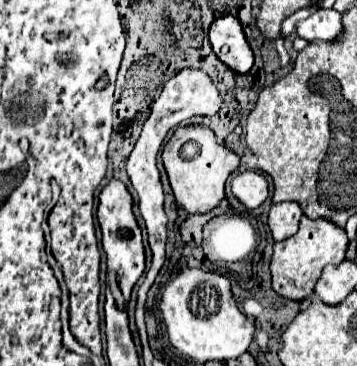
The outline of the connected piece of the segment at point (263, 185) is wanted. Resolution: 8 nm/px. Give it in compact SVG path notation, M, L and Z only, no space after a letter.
M247 170L243 174L237 174L231 180L231 192L235 194L235 198L241 204L245 204L249 210L253 210L253 208L261 206L265 202L265 198L269 196L269 184L263 174Z

